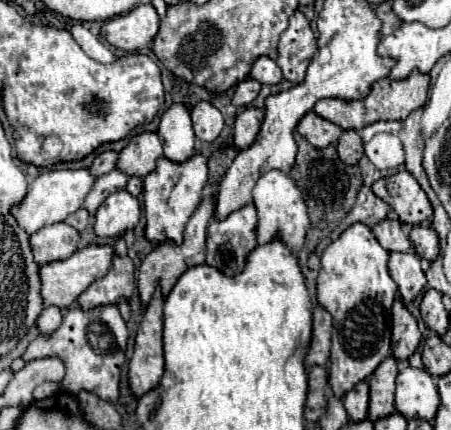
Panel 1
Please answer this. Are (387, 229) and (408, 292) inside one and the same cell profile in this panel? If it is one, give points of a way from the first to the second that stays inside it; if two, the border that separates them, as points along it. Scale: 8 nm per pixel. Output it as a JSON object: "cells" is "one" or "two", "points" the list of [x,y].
{"cells":"two","points":[[390,253],[406,253],[413,251]]}

